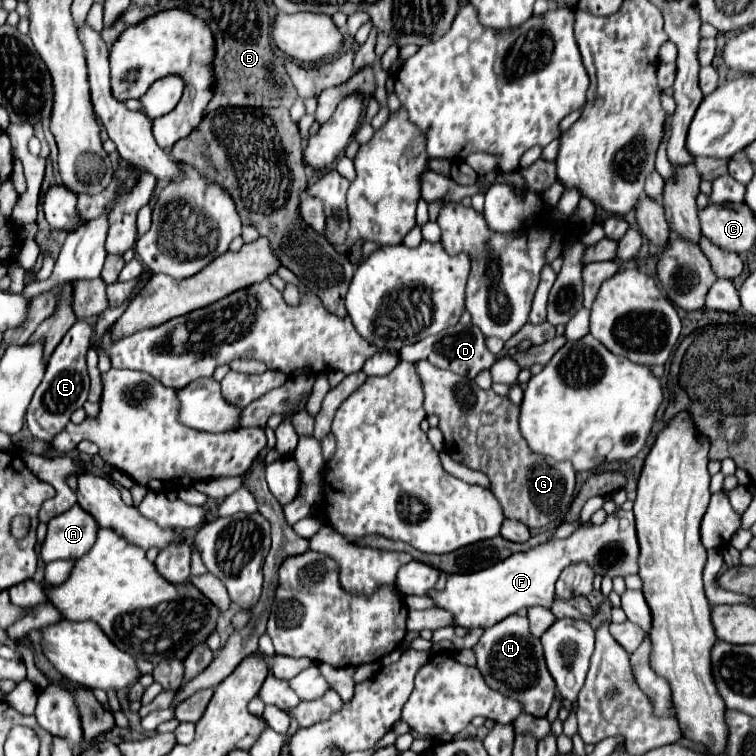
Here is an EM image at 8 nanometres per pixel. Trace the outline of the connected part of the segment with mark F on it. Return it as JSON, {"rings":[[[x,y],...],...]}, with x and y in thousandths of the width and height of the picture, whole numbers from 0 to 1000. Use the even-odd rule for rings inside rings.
{"rings":[[[820,672],[817,677],[807,680],[794,696],[767,696],[751,712],[725,714],[696,730],[677,733],[643,754],[627,759],[593,759],[590,778],[585,783],[569,780],[566,786],[574,791],[579,804],[590,804],[603,815],[601,828],[648,831],[661,820],[672,817],[675,812],[683,812],[688,804],[730,804],[733,772],[749,749],[775,743],[780,746],[786,759],[804,765],[828,765],[833,759],[844,759],[844,730],[847,725],[841,714],[839,680]]]}

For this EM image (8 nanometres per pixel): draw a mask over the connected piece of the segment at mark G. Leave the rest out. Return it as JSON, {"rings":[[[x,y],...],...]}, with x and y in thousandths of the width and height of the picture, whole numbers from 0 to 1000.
{"rings":[[[556,476],[556,479],[548,479],[548,484],[553,492],[556,508],[561,513],[561,542],[566,550],[574,548],[582,553],[579,566],[587,574],[587,595],[595,598],[595,603],[603,611],[608,611],[624,622],[635,622],[646,630],[648,648],[656,656],[656,661],[661,664],[667,683],[696,693],[704,704],[717,698],[717,693],[730,693],[730,690],[735,690],[735,685],[746,685],[746,680],[751,677],[751,672],[759,661],[762,624],[754,611],[735,611],[725,603],[701,598],[701,593],[685,566],[688,537],[677,534],[669,524],[653,521],[653,516],[632,513],[630,505],[616,503],[616,497],[606,497],[606,495],[585,489],[585,487],[574,487],[569,479]]]}

